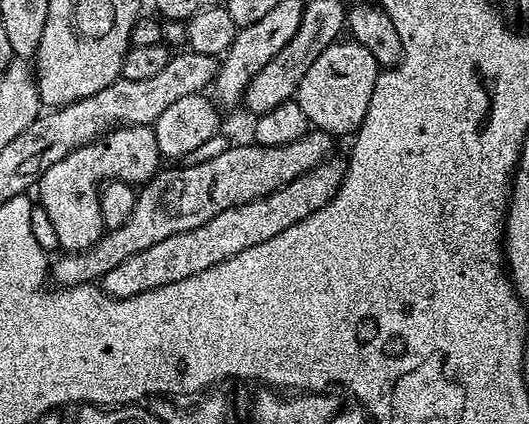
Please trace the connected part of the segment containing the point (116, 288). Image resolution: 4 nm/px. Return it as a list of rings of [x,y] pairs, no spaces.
[[[331,155],[324,163],[312,167],[312,171],[304,171],[304,175],[292,179],[292,183],[281,185],[260,199],[220,211],[220,215],[208,219],[208,223],[192,231],[180,231],[180,235],[168,235],[164,243],[156,243],[124,259],[124,263],[112,267],[112,271],[102,277],[100,288],[109,297],[128,299],[144,291],[163,289],[168,283],[180,283],[180,279],[188,279],[188,275],[197,275],[199,271],[208,271],[208,267],[216,267],[216,263],[238,257],[240,251],[248,251],[248,247],[256,247],[264,243],[264,239],[285,233],[292,223],[308,219],[308,215],[320,211],[320,207],[333,201],[347,172],[347,162],[343,158],[341,161],[338,155]]]

